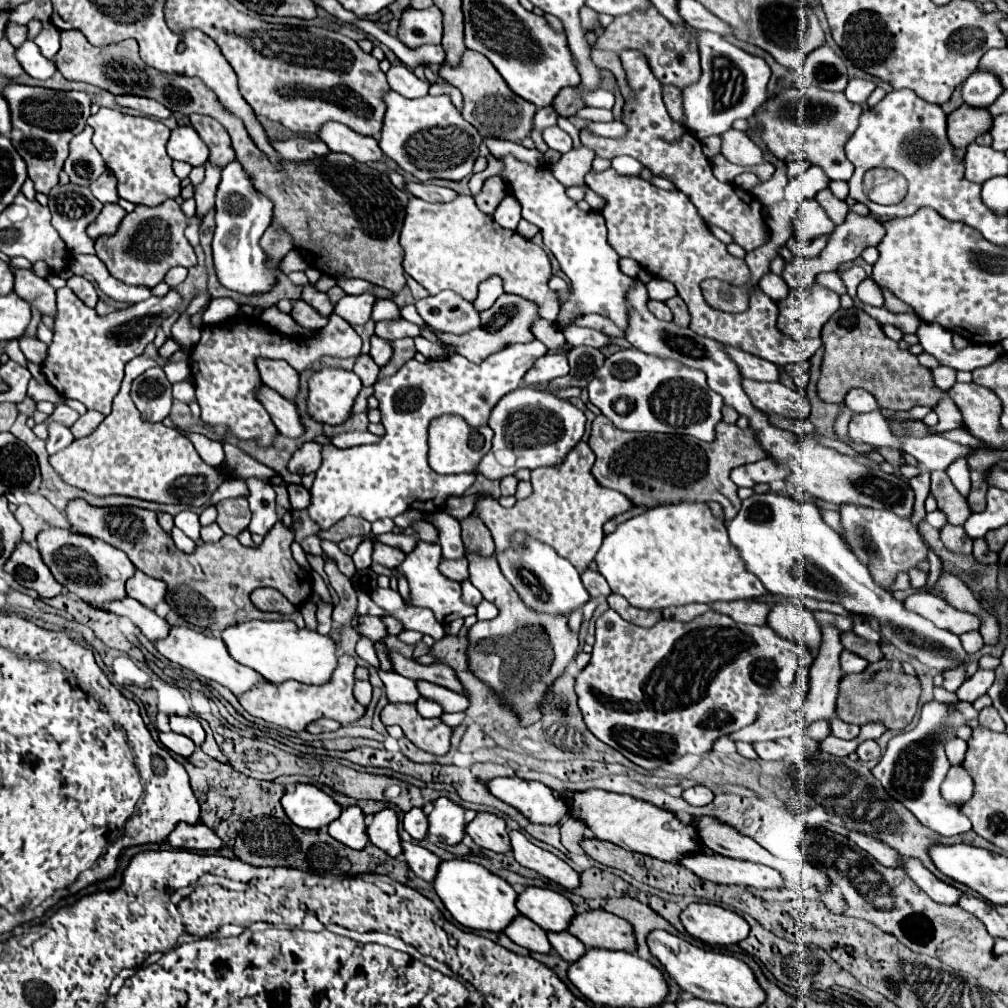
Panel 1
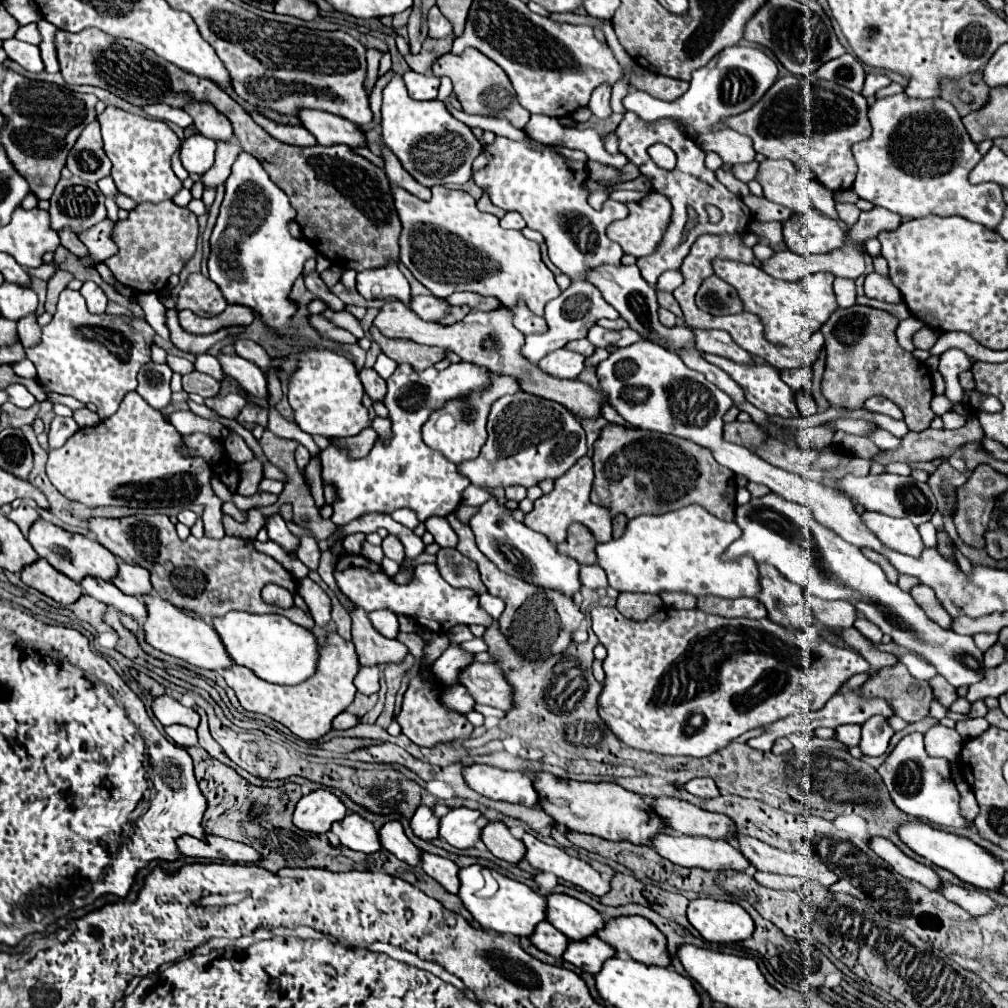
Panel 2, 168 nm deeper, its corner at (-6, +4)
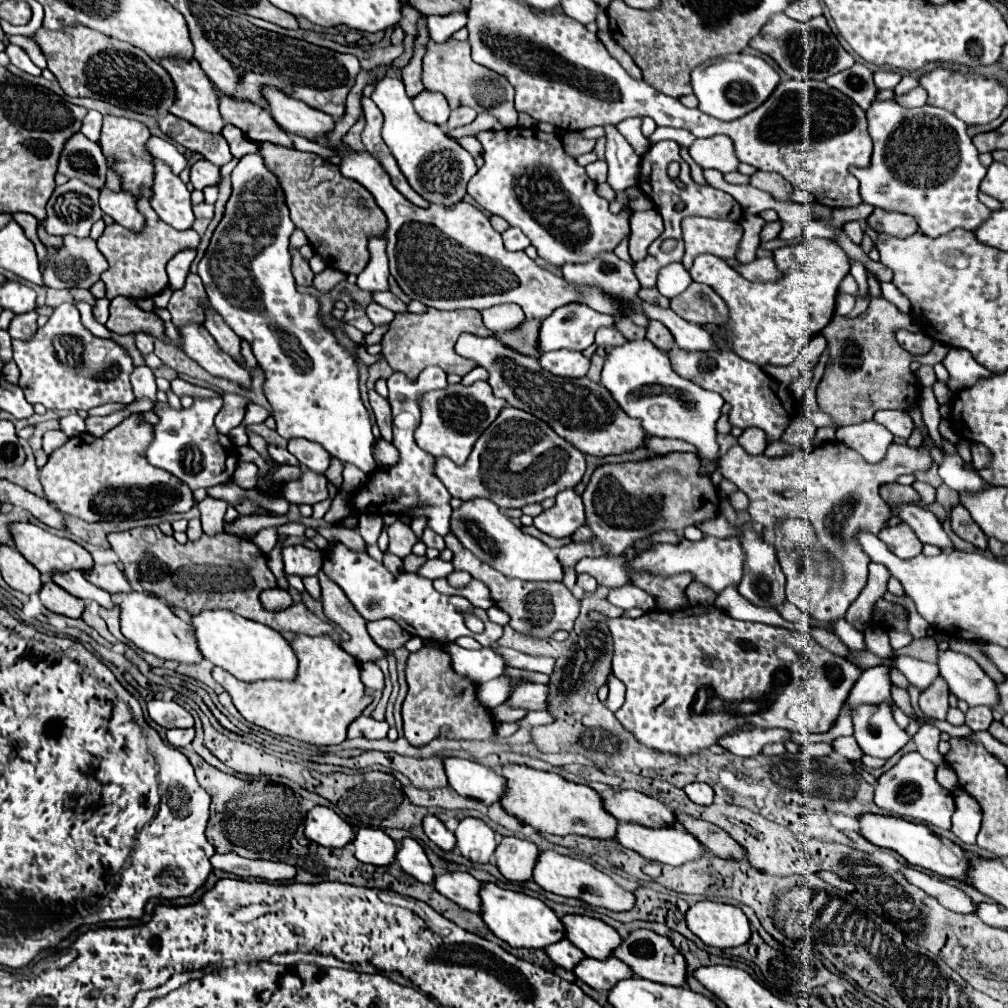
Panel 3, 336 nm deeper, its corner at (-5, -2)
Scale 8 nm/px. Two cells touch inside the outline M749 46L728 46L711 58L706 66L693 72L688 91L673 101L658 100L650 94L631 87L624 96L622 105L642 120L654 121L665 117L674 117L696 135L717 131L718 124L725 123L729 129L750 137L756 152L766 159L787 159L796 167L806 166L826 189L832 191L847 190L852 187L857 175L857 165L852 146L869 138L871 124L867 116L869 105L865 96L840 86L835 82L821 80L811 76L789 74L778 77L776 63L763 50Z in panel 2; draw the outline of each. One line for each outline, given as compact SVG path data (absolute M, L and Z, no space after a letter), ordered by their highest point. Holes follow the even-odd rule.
M728 46L711 58L706 66L693 72L688 91L673 101L658 100L650 94L631 87L622 105L642 120L654 121L674 117L696 135L717 131L716 126L726 118L746 113L764 97L778 77L776 63L763 50L749 46Z
M789 74L783 78L777 77L773 86L746 113L726 118L729 129L750 137L756 152L766 159L787 159L796 167L806 166L826 189L832 191L847 190L852 187L857 175L857 165L852 153L852 146L869 138L871 124L867 116L869 105L865 96L840 86L835 82L821 80L811 76Z

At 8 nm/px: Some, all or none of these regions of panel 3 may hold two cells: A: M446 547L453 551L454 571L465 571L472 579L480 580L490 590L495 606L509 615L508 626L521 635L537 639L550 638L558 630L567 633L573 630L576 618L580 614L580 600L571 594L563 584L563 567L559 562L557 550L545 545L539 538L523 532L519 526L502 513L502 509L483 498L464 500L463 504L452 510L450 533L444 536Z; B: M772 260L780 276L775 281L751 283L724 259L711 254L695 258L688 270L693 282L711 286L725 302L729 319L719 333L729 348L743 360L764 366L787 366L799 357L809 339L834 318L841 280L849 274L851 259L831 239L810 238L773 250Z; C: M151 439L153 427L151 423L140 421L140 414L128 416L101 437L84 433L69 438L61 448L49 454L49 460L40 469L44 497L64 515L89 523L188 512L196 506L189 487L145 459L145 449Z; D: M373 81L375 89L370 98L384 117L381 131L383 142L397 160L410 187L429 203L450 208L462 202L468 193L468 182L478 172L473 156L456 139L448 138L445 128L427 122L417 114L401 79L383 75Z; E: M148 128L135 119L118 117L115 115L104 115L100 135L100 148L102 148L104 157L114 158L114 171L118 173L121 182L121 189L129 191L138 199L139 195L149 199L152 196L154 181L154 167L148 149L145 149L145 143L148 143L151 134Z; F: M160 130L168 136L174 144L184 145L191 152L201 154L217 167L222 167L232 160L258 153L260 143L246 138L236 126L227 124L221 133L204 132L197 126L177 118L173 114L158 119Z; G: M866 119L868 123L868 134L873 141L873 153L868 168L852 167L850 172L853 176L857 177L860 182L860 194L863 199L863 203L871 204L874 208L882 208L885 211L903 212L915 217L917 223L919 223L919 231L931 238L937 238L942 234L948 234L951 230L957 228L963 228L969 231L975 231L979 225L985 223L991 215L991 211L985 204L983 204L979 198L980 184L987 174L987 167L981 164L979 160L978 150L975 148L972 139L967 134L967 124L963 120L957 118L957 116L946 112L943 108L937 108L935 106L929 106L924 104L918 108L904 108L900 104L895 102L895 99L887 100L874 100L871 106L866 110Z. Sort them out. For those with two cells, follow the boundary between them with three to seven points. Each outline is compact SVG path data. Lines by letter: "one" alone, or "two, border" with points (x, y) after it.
A: two, border (450, 533), (478, 559), (488, 563), (508, 577), (521, 580), (561, 581)
B: one
C: one
D: one
E: one
F: two, border (219, 133), (228, 143), (229, 150), (234, 156)
G: one

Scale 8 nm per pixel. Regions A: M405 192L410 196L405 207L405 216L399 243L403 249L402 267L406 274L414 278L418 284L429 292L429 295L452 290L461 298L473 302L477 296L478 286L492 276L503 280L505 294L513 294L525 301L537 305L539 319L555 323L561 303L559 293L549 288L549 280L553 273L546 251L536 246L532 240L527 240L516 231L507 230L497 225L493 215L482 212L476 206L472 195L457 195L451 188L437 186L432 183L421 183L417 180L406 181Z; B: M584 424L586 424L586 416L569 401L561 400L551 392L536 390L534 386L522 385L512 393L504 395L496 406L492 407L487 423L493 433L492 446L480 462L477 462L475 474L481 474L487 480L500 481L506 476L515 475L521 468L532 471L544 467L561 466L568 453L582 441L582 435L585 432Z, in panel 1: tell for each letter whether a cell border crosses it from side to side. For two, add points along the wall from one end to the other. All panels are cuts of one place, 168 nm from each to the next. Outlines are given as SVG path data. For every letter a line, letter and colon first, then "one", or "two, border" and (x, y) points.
A: two, border (456, 194), (450, 201), (446, 202), (431, 202), (419, 197), (410, 196)
B: one

